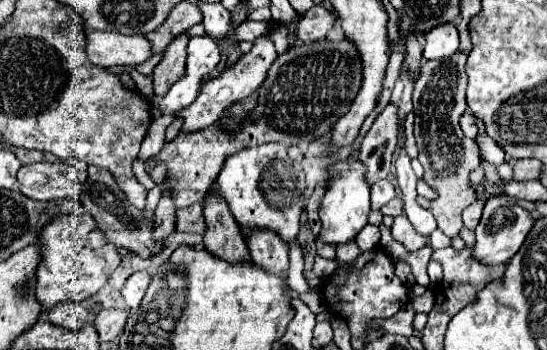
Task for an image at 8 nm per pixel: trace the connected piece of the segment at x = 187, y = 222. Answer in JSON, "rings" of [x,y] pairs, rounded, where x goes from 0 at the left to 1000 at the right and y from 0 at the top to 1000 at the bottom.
{"rings":[[[353,580],[349,591],[324,597],[324,660],[346,660],[346,666],[375,666],[375,626],[371,626],[371,586]]]}

